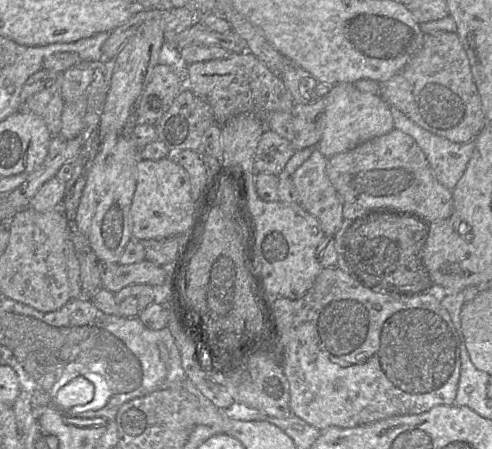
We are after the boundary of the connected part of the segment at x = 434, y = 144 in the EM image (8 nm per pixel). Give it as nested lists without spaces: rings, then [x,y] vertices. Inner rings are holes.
[[[390,107],[394,128],[411,136],[424,153],[436,179],[453,190],[472,157],[475,141],[455,143],[415,124],[395,107]]]

